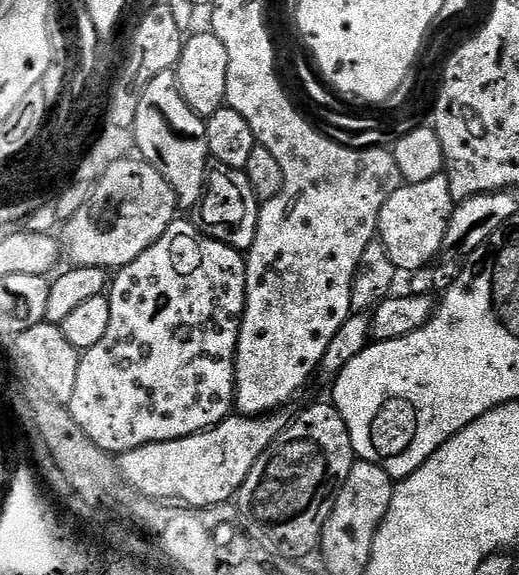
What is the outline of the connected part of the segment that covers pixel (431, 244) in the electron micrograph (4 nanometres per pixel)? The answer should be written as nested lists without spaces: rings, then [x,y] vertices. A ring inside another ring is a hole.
[[[446,175],[425,179],[425,183],[403,183],[392,191],[389,199],[385,199],[385,207],[381,207],[377,237],[385,251],[389,251],[389,259],[393,259],[396,270],[415,273],[442,254],[445,231],[456,204],[451,198]]]

